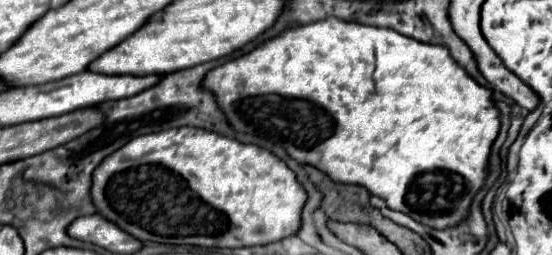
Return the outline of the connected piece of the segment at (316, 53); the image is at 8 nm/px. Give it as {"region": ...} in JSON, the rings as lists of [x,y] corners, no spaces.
{"region":[[[325,18],[319,22],[305,24],[305,26],[287,28],[279,36],[259,44],[255,50],[251,50],[235,60],[229,60],[229,62],[213,68],[211,72],[207,72],[201,82],[201,88],[209,90],[215,96],[215,100],[219,100],[217,104],[219,104],[221,112],[225,114],[227,124],[235,132],[255,134],[259,138],[263,138],[263,134],[265,134],[271,142],[283,146],[287,150],[287,154],[293,160],[297,160],[299,164],[311,164],[317,170],[321,170],[323,174],[327,174],[329,178],[351,178],[351,184],[365,186],[371,194],[381,196],[389,208],[395,208],[399,212],[407,212],[411,218],[415,218],[431,228],[447,228],[447,226],[459,224],[467,218],[471,200],[479,192],[479,188],[483,186],[483,180],[487,176],[491,144],[499,134],[499,110],[495,108],[495,104],[491,100],[491,92],[487,88],[475,84],[475,80],[471,80],[471,76],[467,76],[467,72],[463,72],[463,68],[459,68],[459,64],[455,64],[455,60],[451,60],[447,48],[417,42],[415,38],[403,36],[391,28],[363,26],[363,24],[345,22],[339,18]]]}

